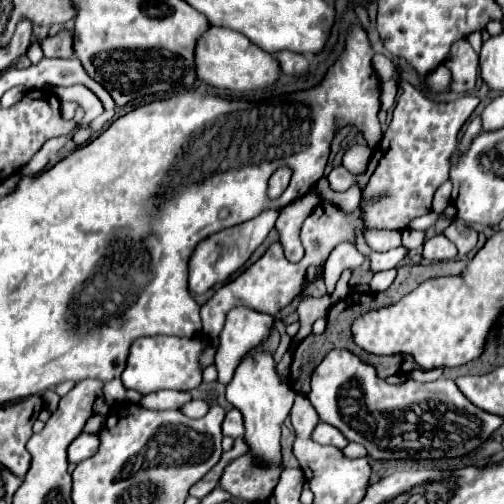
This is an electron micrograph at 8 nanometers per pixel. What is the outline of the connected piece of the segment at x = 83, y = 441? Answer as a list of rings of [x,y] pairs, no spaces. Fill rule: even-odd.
[[[79,434],[67,448],[69,454],[69,462],[79,464],[81,460],[91,458],[91,454],[95,454],[99,448],[99,438],[95,434]]]

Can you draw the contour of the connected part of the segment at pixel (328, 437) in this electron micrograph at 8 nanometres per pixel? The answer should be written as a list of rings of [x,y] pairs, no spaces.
[[[319,422],[315,432],[313,432],[313,440],[317,440],[319,444],[333,444],[337,448],[345,448],[347,446],[347,438],[331,424]]]

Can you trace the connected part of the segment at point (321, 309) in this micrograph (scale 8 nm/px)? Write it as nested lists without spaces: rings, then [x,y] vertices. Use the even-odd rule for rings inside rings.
[[[311,296],[301,300],[301,304],[297,308],[299,320],[301,320],[301,330],[297,332],[297,342],[301,342],[311,332],[311,324],[317,318],[325,318],[327,316],[327,310],[331,305],[330,296],[328,296],[328,300],[317,300]]]

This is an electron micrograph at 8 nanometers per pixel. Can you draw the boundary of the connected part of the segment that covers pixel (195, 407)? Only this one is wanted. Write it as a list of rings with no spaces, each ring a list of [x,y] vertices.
[[[191,400],[191,402],[188,402],[181,408],[181,411],[183,414],[191,416],[191,418],[201,418],[201,416],[205,416],[209,412],[209,402],[205,402],[205,400]]]

